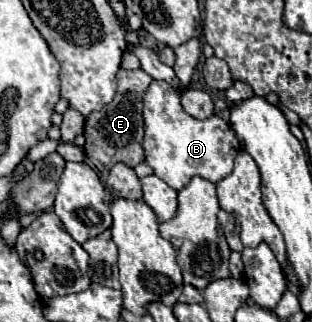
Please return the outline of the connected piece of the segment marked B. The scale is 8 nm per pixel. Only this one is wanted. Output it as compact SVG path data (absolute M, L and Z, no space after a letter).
M152 81L144 95L144 129L146 133L142 147L146 163L176 191L186 187L192 177L218 183L230 175L232 163L240 151L238 139L224 119L218 115L212 115L204 121L190 117L180 105L180 95L166 81Z

